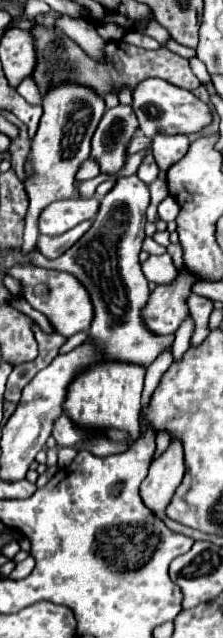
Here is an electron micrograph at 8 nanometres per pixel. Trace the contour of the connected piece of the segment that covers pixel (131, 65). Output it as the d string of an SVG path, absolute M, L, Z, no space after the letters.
M33 28L35 36L37 36L37 48L39 48L39 68L35 70L35 82L39 86L39 90L45 94L45 90L49 88L49 84L55 84L57 80L65 78L63 74L71 68L71 72L75 72L75 80L81 84L95 84L97 92L101 92L101 96L105 96L111 86L115 86L117 90L121 90L123 84L129 84L131 90L135 88L135 84L139 84L145 78L163 78L179 88L185 90L195 90L201 86L201 82L197 80L197 76L191 72L189 60L181 58L177 54L173 54L171 50L145 50L145 48L137 48L125 42L107 42L107 64L99 64L95 60L91 60L71 38L67 36L57 36L53 30L47 28Z

